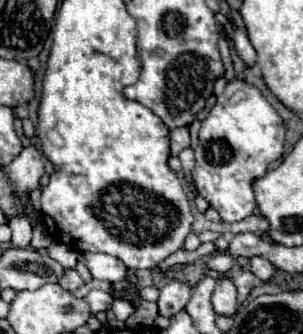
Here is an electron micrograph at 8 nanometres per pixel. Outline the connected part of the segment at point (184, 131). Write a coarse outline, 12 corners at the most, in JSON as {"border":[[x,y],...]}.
{"border":[[188,127],[170,131],[172,155],[190,147]]}

